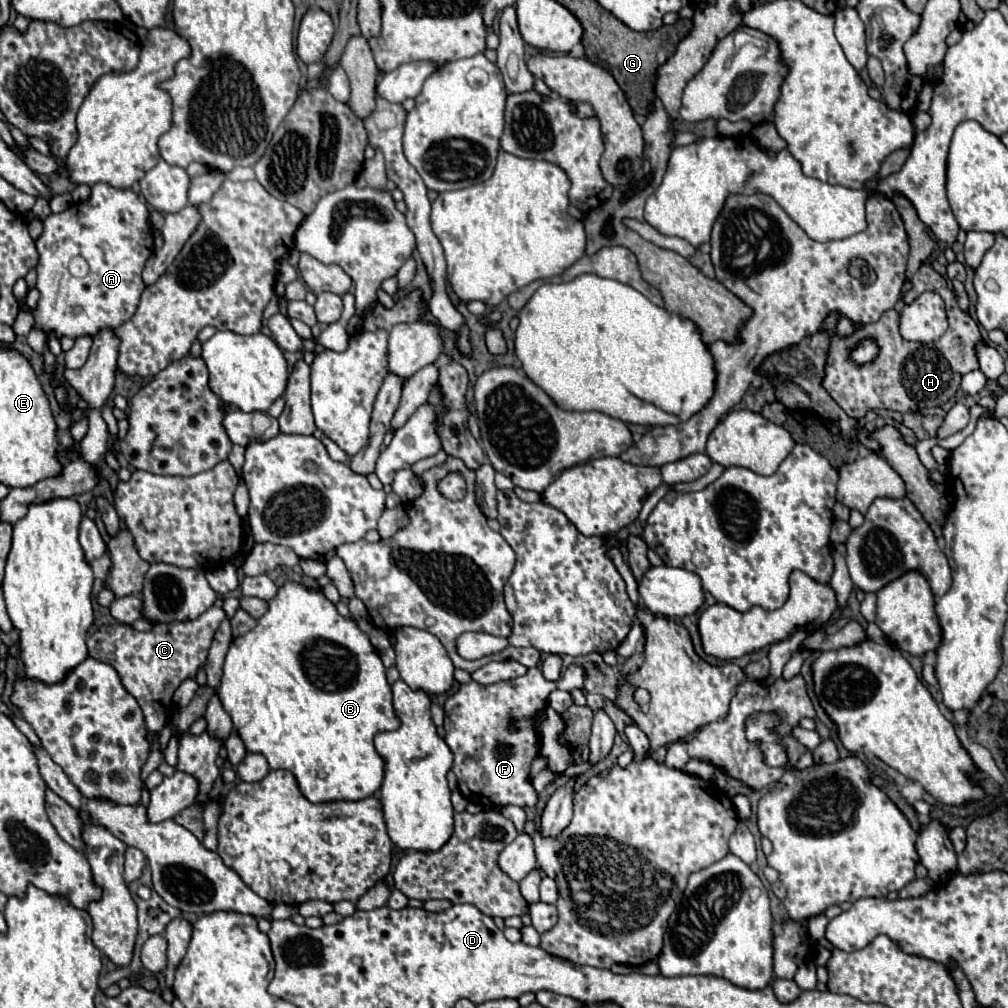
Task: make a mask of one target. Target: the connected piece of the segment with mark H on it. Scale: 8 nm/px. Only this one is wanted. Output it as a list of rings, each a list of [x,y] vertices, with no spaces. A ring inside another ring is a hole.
[[[921,265],[921,269],[909,281],[911,281],[911,289],[903,295],[903,301],[913,301],[923,291],[935,291],[945,301],[949,329],[933,347],[905,341],[899,335],[899,313],[895,309],[885,311],[881,319],[875,323],[853,323],[855,331],[851,335],[837,333],[837,323],[841,319],[837,311],[829,313],[823,321],[821,331],[827,331],[831,335],[831,347],[825,361],[823,387],[849,417],[861,419],[867,411],[881,411],[881,409],[907,413],[907,411],[943,407],[951,397],[955,397],[961,377],[979,367],[973,349],[975,343],[981,339],[977,323],[965,311],[959,309],[957,297],[949,289],[947,281],[937,271],[933,271],[931,265]],[[863,337],[873,337],[881,347],[877,361],[869,367],[853,365],[847,355],[849,347],[853,347]]]

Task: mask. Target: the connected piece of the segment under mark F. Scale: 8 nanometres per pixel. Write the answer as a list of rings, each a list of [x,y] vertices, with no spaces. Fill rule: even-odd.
[[[529,667],[525,677],[481,685],[475,681],[461,683],[459,689],[447,697],[445,713],[451,721],[445,743],[455,755],[453,773],[457,775],[459,791],[467,801],[483,807],[533,807],[537,793],[527,781],[529,767],[537,757],[537,735],[531,727],[531,717],[545,709],[547,695],[557,689],[557,683],[547,681],[537,667]],[[509,717],[517,719],[517,729],[509,729]]]

